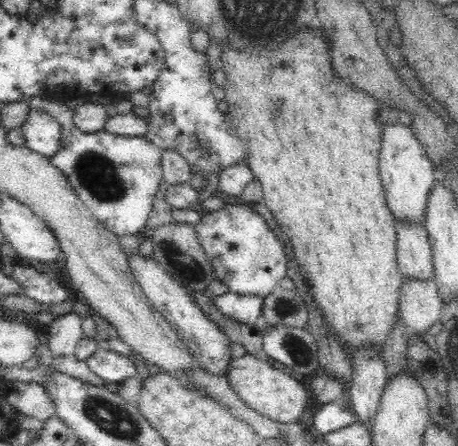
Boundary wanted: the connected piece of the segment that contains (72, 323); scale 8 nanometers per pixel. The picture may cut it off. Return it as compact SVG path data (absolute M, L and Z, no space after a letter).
M73 312L51 320L44 343L52 356L70 356L75 352L78 341L83 337L82 323L82 318Z

